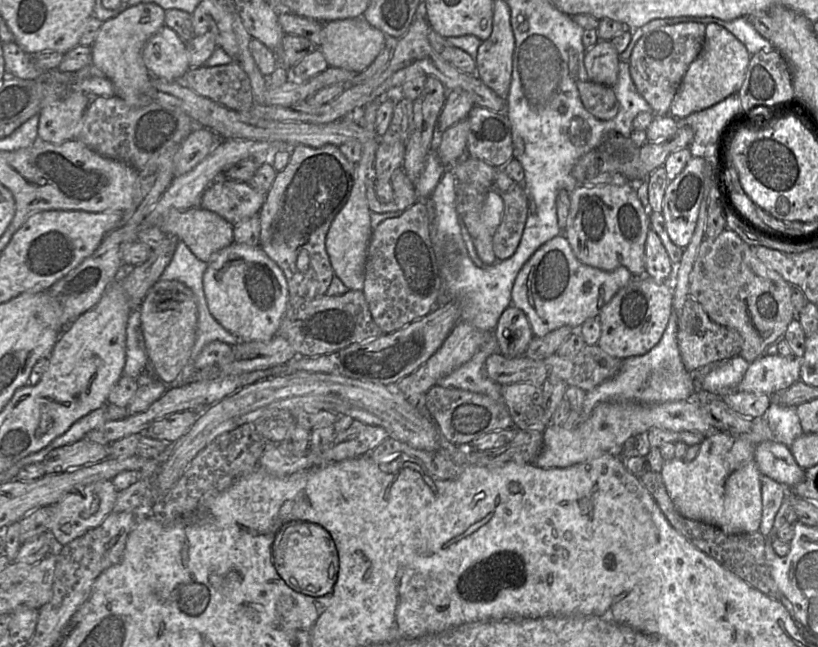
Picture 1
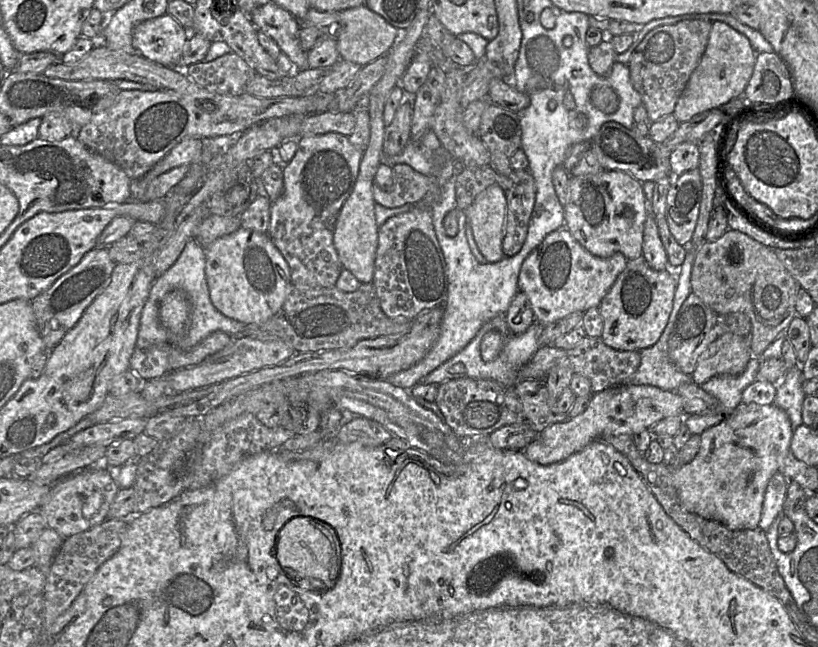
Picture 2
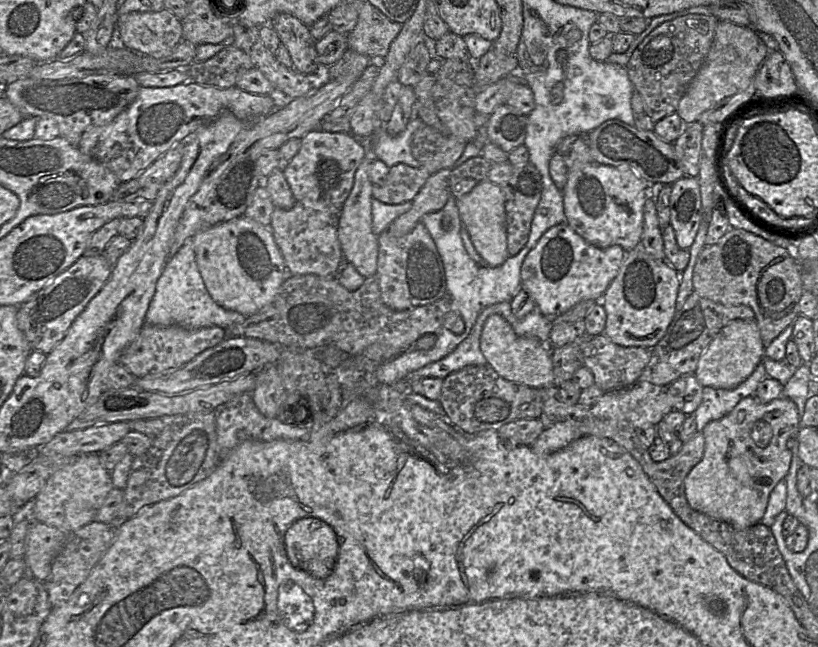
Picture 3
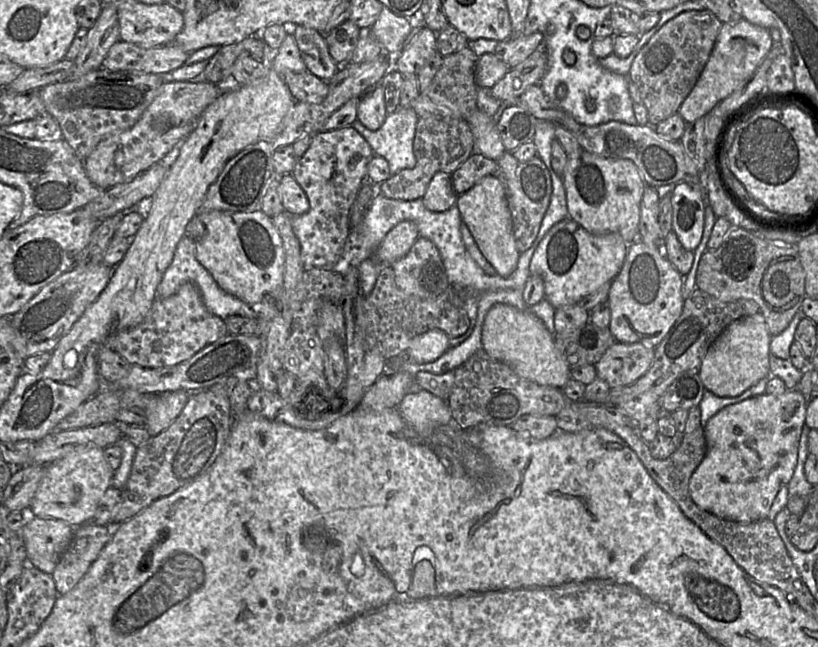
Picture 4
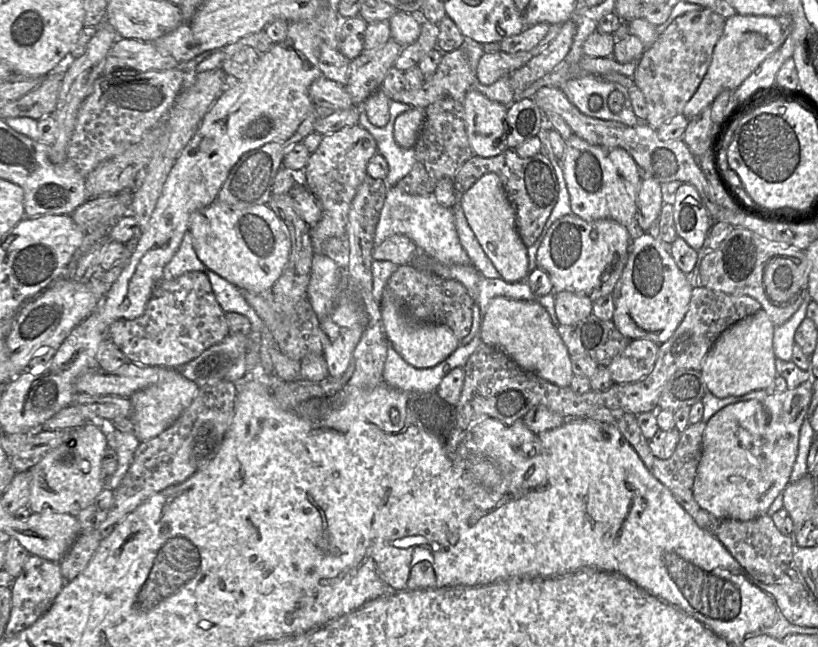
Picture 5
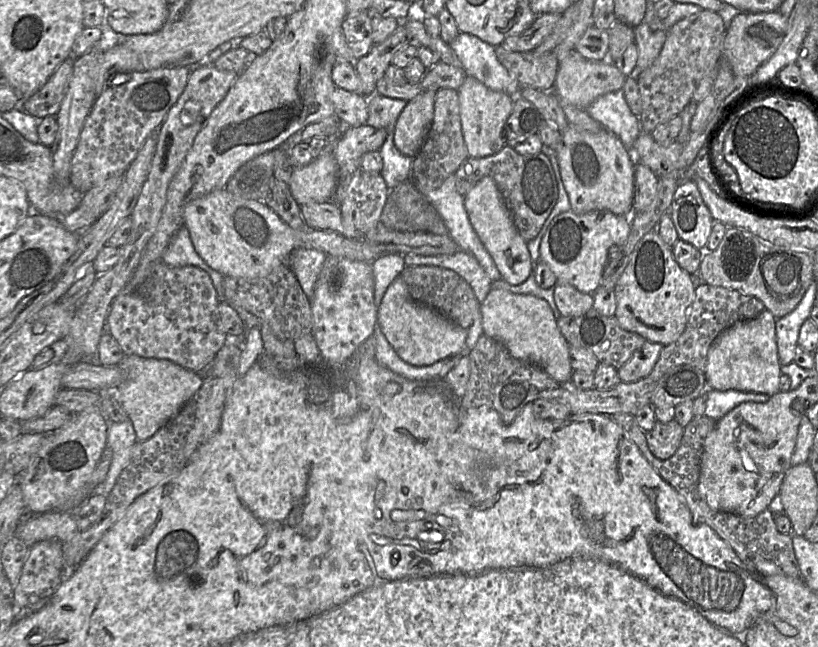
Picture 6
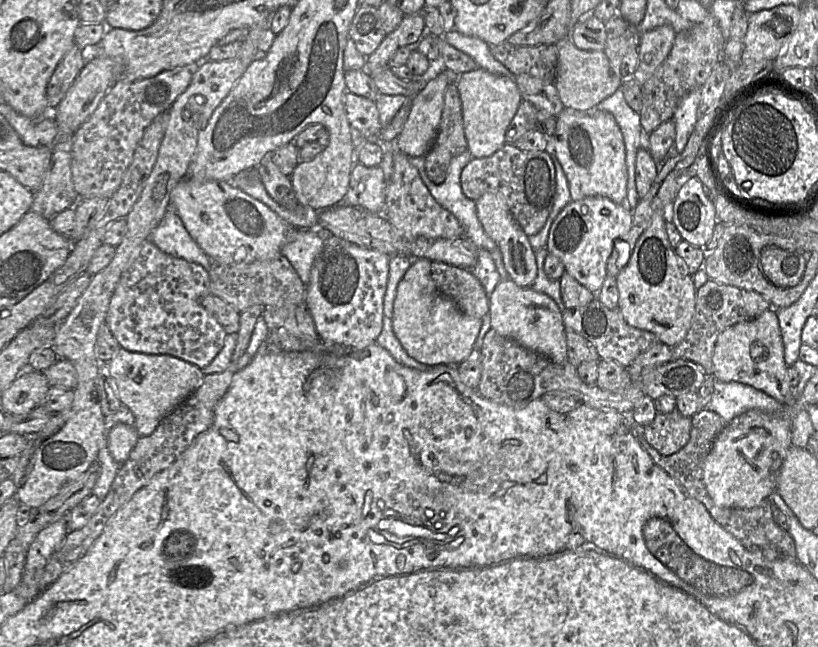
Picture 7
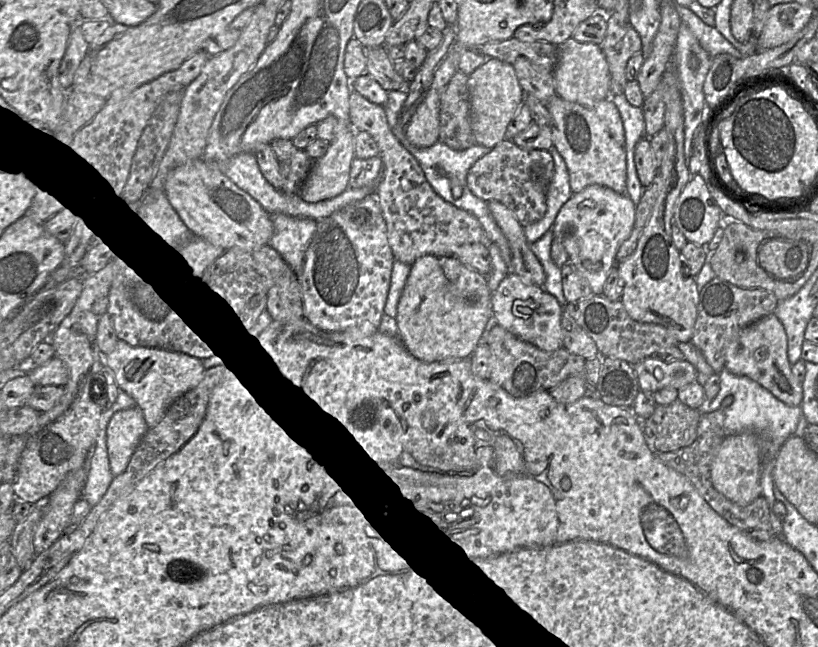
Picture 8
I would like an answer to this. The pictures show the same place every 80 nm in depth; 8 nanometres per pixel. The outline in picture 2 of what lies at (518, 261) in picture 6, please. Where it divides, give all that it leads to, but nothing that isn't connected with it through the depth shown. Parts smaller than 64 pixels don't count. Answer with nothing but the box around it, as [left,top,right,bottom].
[464,185,506,263]

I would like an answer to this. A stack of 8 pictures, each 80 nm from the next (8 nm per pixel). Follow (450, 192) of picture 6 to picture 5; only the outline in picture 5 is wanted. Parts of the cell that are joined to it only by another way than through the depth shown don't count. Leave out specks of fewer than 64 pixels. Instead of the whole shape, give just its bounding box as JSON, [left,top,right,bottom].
[452,196,500,279]

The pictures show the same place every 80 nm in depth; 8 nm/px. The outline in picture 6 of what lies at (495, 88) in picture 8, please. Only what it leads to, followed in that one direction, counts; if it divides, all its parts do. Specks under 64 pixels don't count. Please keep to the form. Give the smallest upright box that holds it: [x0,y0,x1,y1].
[458,76,515,158]

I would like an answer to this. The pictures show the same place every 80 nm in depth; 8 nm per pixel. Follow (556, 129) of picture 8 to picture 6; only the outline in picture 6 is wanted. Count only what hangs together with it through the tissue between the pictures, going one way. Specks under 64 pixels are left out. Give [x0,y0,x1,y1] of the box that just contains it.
[556,125,635,216]

